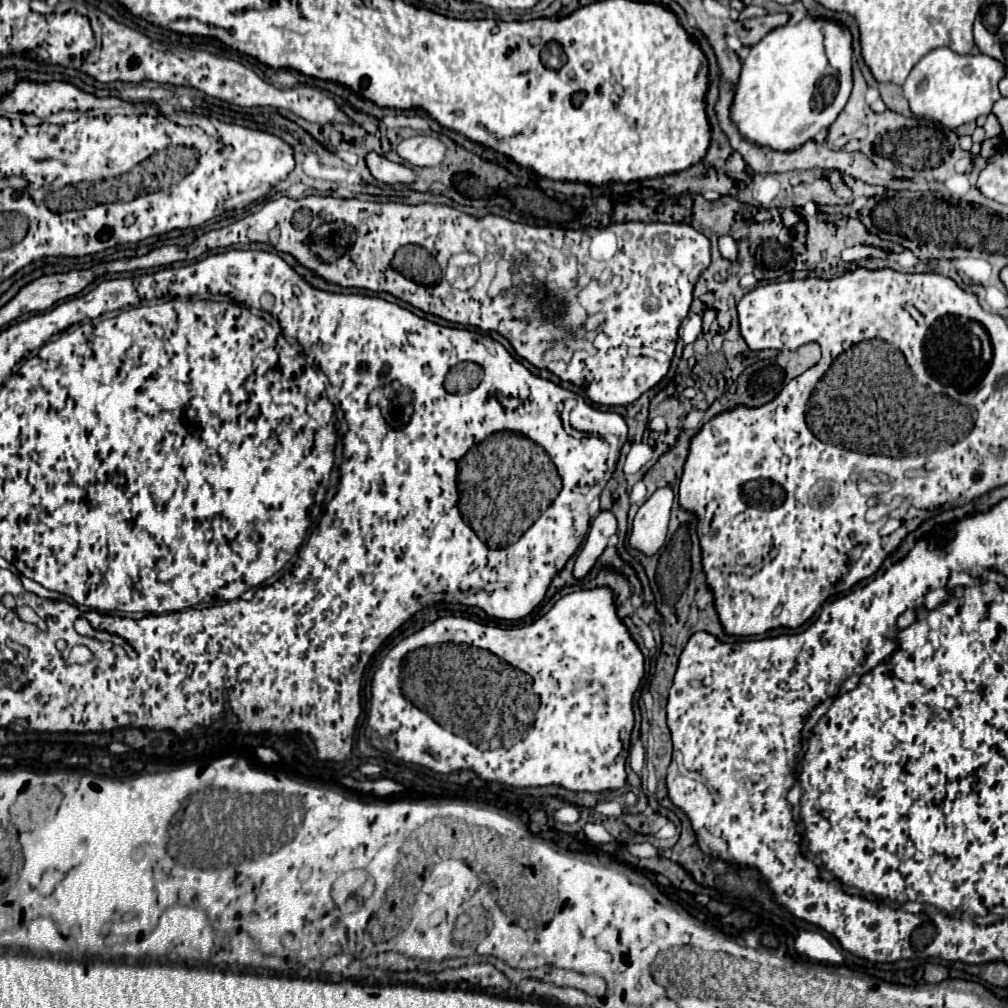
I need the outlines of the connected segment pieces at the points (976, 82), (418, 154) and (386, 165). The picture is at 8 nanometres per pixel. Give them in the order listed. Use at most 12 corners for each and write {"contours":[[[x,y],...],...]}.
{"contours":[[[935,48],[903,94],[957,128],[991,112],[1003,64]],[[413,136],[397,154],[413,166],[439,166],[447,146],[433,136]],[[393,162],[367,164],[383,184],[413,182],[413,172]]]}

